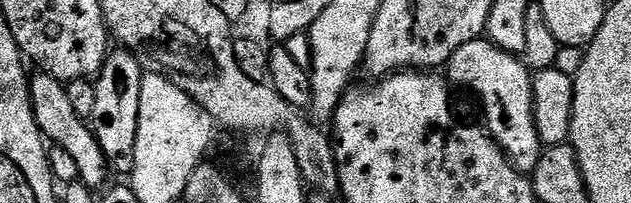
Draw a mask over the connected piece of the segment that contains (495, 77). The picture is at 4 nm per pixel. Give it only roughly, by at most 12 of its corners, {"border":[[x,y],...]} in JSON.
{"border":[[485,37],[456,48],[448,78],[482,101],[484,129],[533,175],[531,71]]}

